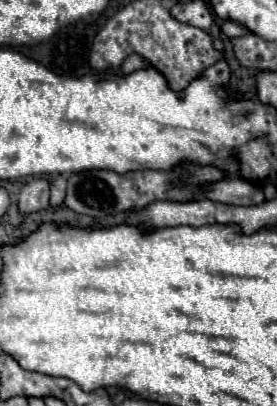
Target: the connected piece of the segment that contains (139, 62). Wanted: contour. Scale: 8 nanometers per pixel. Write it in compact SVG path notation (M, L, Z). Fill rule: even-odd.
M130 54L130 56L122 62L122 72L124 72L124 74L130 74L130 72L140 70L140 68L146 68L146 66L148 66L148 62L146 62L142 56Z

